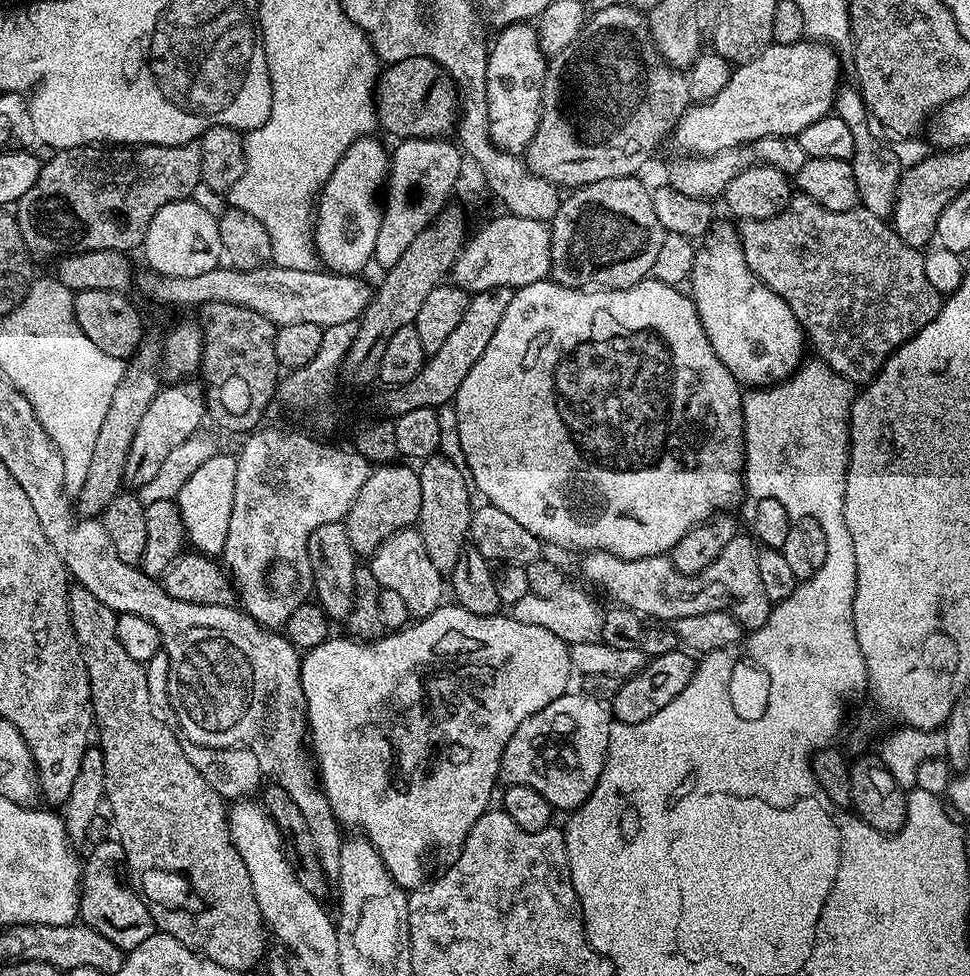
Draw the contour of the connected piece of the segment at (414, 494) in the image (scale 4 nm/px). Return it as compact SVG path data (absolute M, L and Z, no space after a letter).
M404 462L382 464L373 467L369 471L366 482L362 482L362 490L358 490L348 515L343 521L343 526L350 538L350 546L356 552L357 557L371 557L372 553L378 550L378 546L382 542L386 542L386 538L390 538L390 534L394 534L403 528L413 527L420 519L420 511L422 510L422 482L420 481L419 471L407 463L404 463L405 465L400 463Z

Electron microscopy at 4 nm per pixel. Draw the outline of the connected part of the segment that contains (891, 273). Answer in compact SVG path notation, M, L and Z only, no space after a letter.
M803 194L793 195L790 203L776 216L772 216L769 220L745 220L739 225L740 241L742 242L742 250L746 254L746 262L748 268L753 272L760 281L766 286L770 286L776 293L783 298L790 306L790 310L794 310L794 314L798 318L798 322L803 324L806 329L807 339L816 347L816 352L821 361L827 364L831 372L837 372L840 376L844 376L853 382L868 382L875 377L876 373L884 363L896 353L903 344L910 338L914 338L916 334L931 322L932 317L937 316L940 312L942 297L938 290L934 290L934 286L930 286L929 279L926 278L926 266L924 265L924 252L921 249L910 246L906 242L900 240L895 228L885 217L878 214L870 214L870 210L866 210L863 206L857 206L846 210L845 212L835 212L834 210L826 210L818 202L814 202L809 196Z

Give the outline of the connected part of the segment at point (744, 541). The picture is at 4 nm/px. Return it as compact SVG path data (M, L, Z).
M738 534L725 546L722 554L693 576L682 574L675 568L671 559L667 555L647 556L646 558L634 558L633 560L623 560L609 552L585 552L580 564L580 572L596 588L602 588L606 595L612 599L619 607L629 608L640 613L641 617L651 618L656 622L671 622L678 618L687 618L689 614L710 614L711 612L728 612L740 623L741 629L755 630L761 628L768 620L768 615L772 612L773 601L768 595L762 574L758 574L758 551L757 545L744 536Z

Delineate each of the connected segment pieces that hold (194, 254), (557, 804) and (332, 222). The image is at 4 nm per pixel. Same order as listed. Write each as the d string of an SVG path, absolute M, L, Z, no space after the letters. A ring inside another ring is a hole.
M194 199L170 202L154 214L144 235L143 252L152 267L149 269L159 276L194 278L198 274L206 274L206 270L221 267L224 255L222 238L218 234L218 219L202 210Z
M583 694L572 695L560 696L526 718L514 730L514 738L506 742L500 763L501 777L508 779L509 785L525 784L538 790L556 810L575 810L586 802L604 769L612 729L609 709L601 701Z
M365 134L356 140L346 150L346 154L334 166L330 178L320 191L318 203L314 208L314 227L312 240L316 244L316 254L319 263L329 272L341 274L360 274L367 264L373 263L374 241L378 238L378 226L382 226L382 189L388 178L389 149L384 149L380 140L371 140L371 135Z

